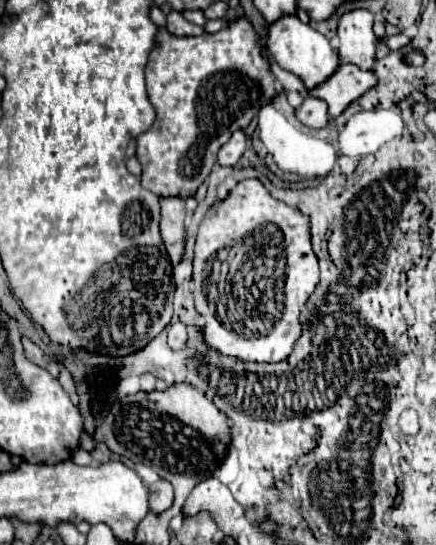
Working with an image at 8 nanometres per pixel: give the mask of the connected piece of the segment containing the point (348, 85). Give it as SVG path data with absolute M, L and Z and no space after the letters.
M341 64L341 68L337 68L325 84L321 84L321 88L315 88L309 94L325 100L329 104L329 116L337 118L353 100L361 98L375 84L375 72L361 70L355 64Z

